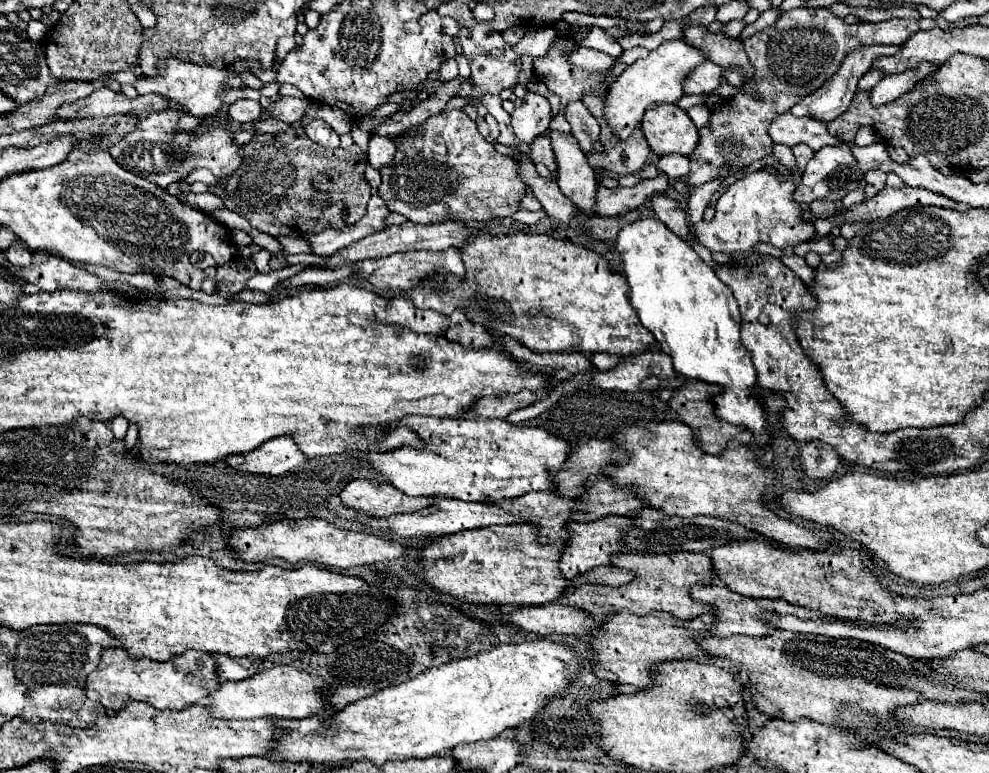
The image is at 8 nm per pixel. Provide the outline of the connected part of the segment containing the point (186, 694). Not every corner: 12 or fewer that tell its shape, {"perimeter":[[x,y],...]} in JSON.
{"perimeter":[[116,647],[84,683],[106,709],[184,709],[218,685],[210,653],[160,663]]}

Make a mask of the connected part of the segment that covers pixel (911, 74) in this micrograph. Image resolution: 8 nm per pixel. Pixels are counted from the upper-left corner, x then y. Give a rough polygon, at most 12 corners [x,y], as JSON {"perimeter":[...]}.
{"perimeter":[[934,63],[882,77],[870,93],[872,105],[884,105],[930,75]]}

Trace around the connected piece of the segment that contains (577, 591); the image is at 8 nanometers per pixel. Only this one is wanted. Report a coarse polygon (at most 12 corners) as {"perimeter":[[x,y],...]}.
{"perimeter":[[620,553],[628,585],[570,587],[564,601],[592,617],[628,609],[694,619],[690,597],[716,575],[704,553]]}

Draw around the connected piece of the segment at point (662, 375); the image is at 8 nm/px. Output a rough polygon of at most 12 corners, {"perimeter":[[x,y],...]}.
{"perimeter":[[662,351],[628,355],[610,371],[592,367],[584,387],[636,391],[650,375],[672,379]]}

